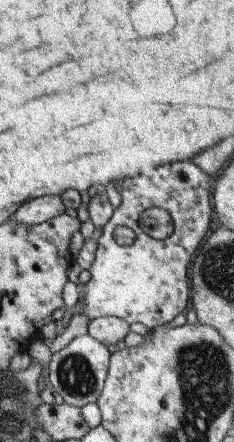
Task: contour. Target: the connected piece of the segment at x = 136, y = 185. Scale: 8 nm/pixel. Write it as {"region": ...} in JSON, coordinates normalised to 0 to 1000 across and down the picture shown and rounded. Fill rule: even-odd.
{"region":[[[782,362],[705,371],[697,378],[645,382],[637,391],[611,391],[564,403],[543,403],[509,419],[517,462],[487,473],[487,484],[466,502],[440,514],[440,529],[419,541],[410,579],[376,609],[385,631],[372,640],[342,645],[346,676],[363,717],[402,724],[440,715],[500,715],[560,731],[611,731],[637,747],[658,747],[675,735],[697,735],[748,722],[765,708],[791,710],[791,695],[808,690],[808,600],[816,581],[829,581],[846,559],[863,554],[868,536],[893,523],[902,500],[902,400],[842,378],[816,362]],[[637,468],[692,468],[722,480],[744,505],[739,529],[705,543],[667,543],[632,536],[594,511],[594,486]],[[509,509],[560,514],[581,527],[581,541],[564,554],[517,557],[491,548],[483,523]]]}

